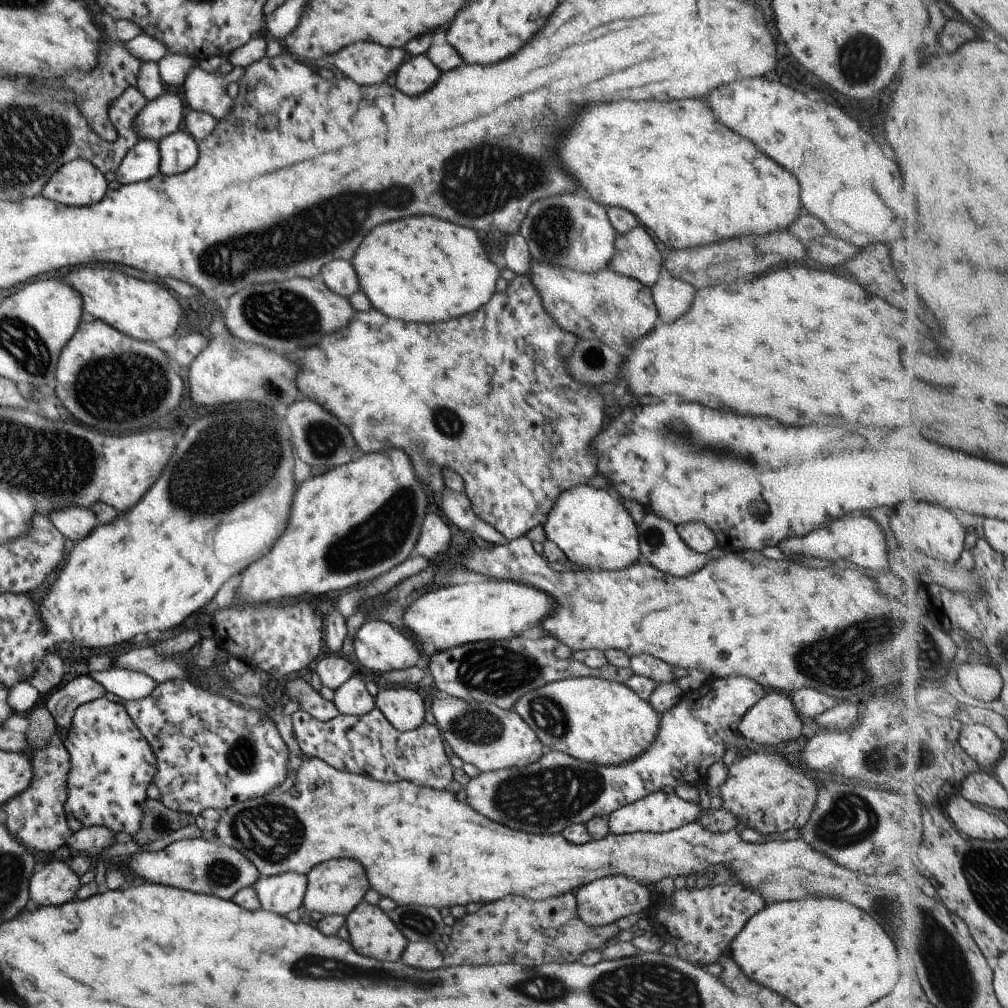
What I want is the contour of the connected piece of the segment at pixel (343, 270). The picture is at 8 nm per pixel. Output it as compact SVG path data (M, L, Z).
M345 259L324 264L318 276L331 292L339 296L349 297L360 288L352 264Z

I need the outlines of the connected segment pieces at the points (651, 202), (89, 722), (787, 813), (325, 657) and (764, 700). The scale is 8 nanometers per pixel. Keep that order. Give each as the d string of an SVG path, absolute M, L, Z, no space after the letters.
M701 100L591 104L579 112L579 122L575 120L557 148L563 168L595 202L629 210L659 245L671 251L743 234L765 236L767 232L781 232L783 224L787 228L804 213L799 212L797 180L765 154L755 152L749 140L721 126Z
M105 697L76 703L69 734L61 740L70 756L65 816L69 813L82 826L100 826L110 828L114 834L123 831L133 836L142 819L145 789L156 768L154 754L125 707Z
M751 752L746 756L738 755L736 760L727 767L727 780L717 789L723 800L721 808L735 815L739 824L743 823L745 828L752 828L760 834L768 834L771 832L782 833L789 828L800 828L806 823L815 804L817 787L813 782L815 776L807 776L805 771L797 766L797 763L790 764L784 755L776 752Z
M341 653L322 654L315 664L315 670L319 675L321 685L335 690L346 680L356 676L355 668L351 665L346 655Z
M779 692L763 695L741 717L737 730L745 740L761 746L777 746L801 734L801 720L792 700Z

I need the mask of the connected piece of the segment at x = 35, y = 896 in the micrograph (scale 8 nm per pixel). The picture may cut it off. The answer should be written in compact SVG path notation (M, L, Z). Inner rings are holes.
M53 861L45 864L41 870L32 872L28 880L28 896L35 906L41 906L41 904L59 906L59 904L71 900L79 887L79 877L70 869L70 865L62 861Z

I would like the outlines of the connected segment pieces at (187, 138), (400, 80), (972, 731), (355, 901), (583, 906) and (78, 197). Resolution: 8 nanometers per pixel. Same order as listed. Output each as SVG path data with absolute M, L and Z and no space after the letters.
M175 131L156 144L159 153L159 173L165 176L189 170L197 160L198 145L189 133Z
M412 56L396 68L395 88L403 94L417 96L429 90L437 78L439 72L426 56Z
M971 721L963 728L959 742L969 756L988 771L992 771L1005 754L1003 739L992 728Z
M329 860L316 864L306 874L307 884L303 895L302 905L309 912L321 912L324 915L343 915L344 917L353 910L363 899L369 889L365 872L361 864L355 860Z
M621 875L593 880L589 884L580 886L575 891L574 899L576 900L577 916L592 927L605 926L620 918L642 912L650 904L647 886Z
M73 159L63 163L43 185L40 195L70 207L89 206L101 200L107 181L103 173L87 159Z

